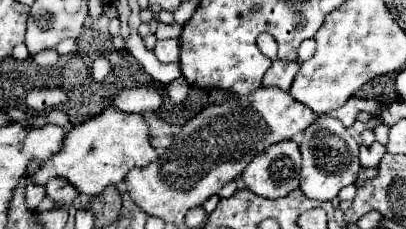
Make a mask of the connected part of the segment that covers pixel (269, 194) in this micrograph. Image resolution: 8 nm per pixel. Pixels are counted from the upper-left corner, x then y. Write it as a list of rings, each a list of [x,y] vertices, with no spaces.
[[[280,141],[280,145],[270,145],[264,153],[256,155],[242,173],[242,181],[246,189],[266,199],[286,197],[290,191],[298,189],[300,175],[300,147],[294,141]]]

